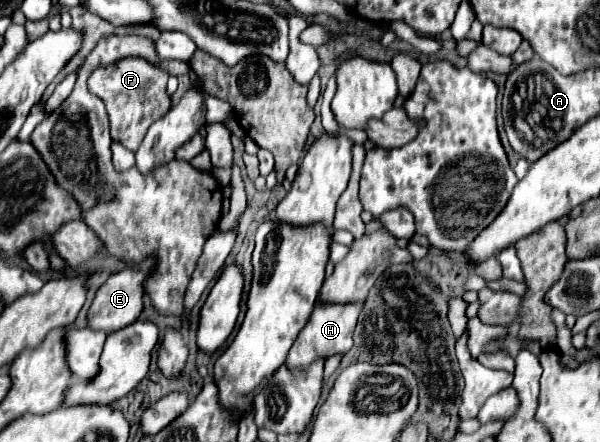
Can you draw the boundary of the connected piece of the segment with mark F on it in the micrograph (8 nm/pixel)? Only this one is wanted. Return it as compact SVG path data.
M140 57L120 59L118 63L100 67L90 75L90 91L104 99L106 111L110 115L112 139L116 143L122 143L126 149L134 153L138 151L148 127L160 117L164 117L172 107L172 99L166 93L166 81L166 71L154 67L152 63Z

